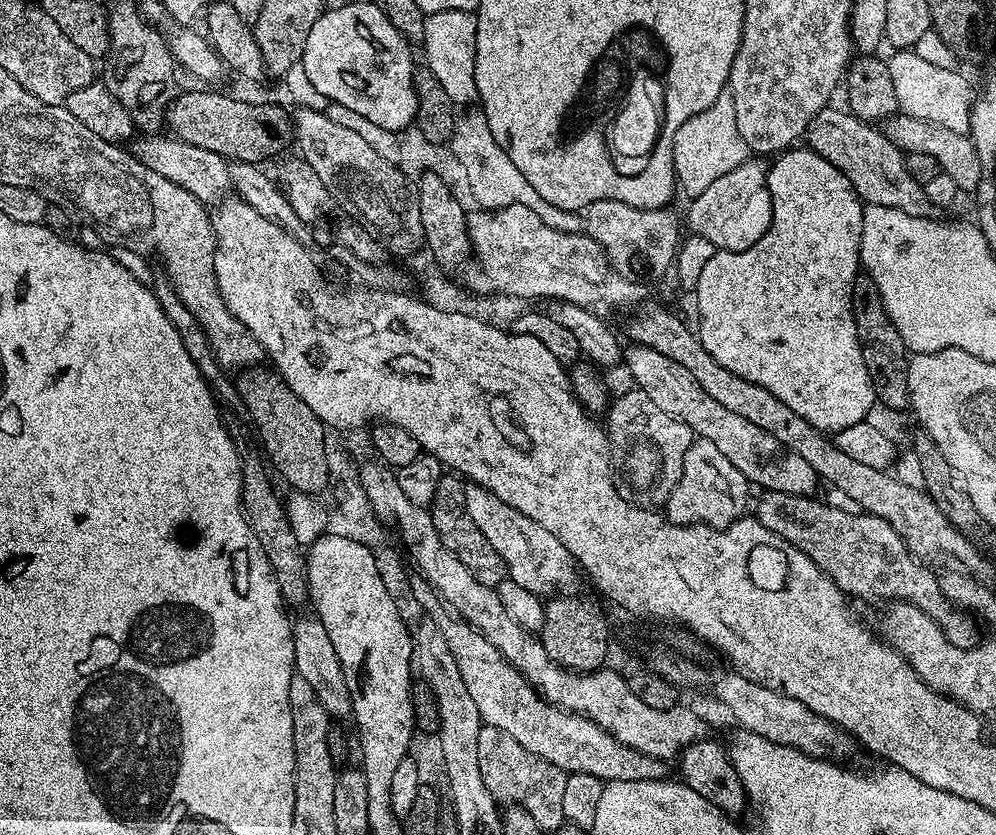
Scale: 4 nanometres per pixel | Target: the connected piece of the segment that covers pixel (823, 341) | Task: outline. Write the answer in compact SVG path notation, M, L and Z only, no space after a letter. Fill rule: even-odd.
M793 146L777 155L773 164L768 168L768 189L772 195L772 225L766 230L766 234L762 234L762 238L754 246L750 246L741 252L725 252L718 250L710 262L702 269L701 278L698 279L698 284L694 291L696 298L696 312L700 315L700 328L698 327L698 335L702 346L706 346L706 354L710 354L710 358L714 358L714 362L718 362L722 366L726 366L726 370L731 370L732 373L738 374L738 378L746 378L746 382L754 382L758 386L762 386L766 390L770 390L770 394L774 394L774 398L778 398L782 402L786 402L786 406L790 406L790 410L794 410L794 414L802 414L802 418L806 418L806 422L810 422L810 426L819 428L825 434L835 434L846 430L846 426L854 426L858 422L868 420L870 414L868 411L872 407L877 407L878 401L874 394L874 386L870 382L870 374L866 370L866 362L862 358L862 350L858 342L858 330L854 326L854 314L852 313L852 287L856 281L858 273L861 271L860 263L860 239L862 238L862 222L864 221L864 204L860 196L854 190L854 186L850 182L850 178L846 178L846 174L842 174L842 170L838 170L838 166L831 164L826 158L819 156L812 148L807 146Z

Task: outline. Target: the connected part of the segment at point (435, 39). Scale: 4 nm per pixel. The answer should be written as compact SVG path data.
M466 10L430 12L424 17L423 63L438 78L450 102L457 106L472 106L478 100L478 82L474 82L476 53L476 18Z

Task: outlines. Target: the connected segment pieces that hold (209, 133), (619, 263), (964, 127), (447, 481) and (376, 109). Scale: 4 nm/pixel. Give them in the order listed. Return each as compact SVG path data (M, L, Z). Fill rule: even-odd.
M209 88L179 93L168 109L166 122L179 139L200 146L202 149L212 150L224 159L237 163L242 161L251 164L263 163L264 159L282 151L288 144L290 146L295 137L293 117L284 107L272 102L240 100L216 90L209 90Z
M609 200L594 202L586 209L586 232L594 238L594 242L598 242L598 246L612 263L612 269L625 276L627 280L633 282L660 280L667 272L669 274L673 271L677 251L682 244L682 235L680 236L682 220L681 217L679 220L672 211L671 207L642 210L638 206L626 206L626 202L610 202Z
M896 50L887 57L890 78L894 82L894 94L898 98L898 109L910 118L922 118L922 122L934 122L934 126L946 126L946 130L954 130L954 134L967 136L970 133L970 118L972 117L972 101L974 91L963 76L963 71L946 70L943 66L933 66L918 58L914 50Z
M446 474L440 479L430 505L434 530L438 530L442 546L446 546L446 550L450 550L450 554L454 554L454 558L458 558L458 562L462 562L462 566L466 566L466 570L470 570L470 574L478 578L478 582L500 586L500 583L505 583L508 575L504 559L498 554L498 550L494 550L494 546L490 546L490 542L486 542L486 534L482 534L482 530L474 526L474 518L470 518L464 505L465 487L465 481L456 474Z
M379 3L344 4L341 8L329 7L318 18L318 22L314 22L310 38L306 38L303 64L315 89L324 94L329 102L346 106L346 110L354 110L362 114L362 118L370 118L370 122L374 122L374 126L382 126L382 130L400 134L403 128L411 129L416 119L412 52L413 45L402 34L398 34L398 30L394 30L394 22L386 18Z

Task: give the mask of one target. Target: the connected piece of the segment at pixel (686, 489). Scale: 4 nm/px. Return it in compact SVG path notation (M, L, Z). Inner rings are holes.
M693 439L690 450L682 462L682 478L670 494L666 505L666 515L672 524L709 524L712 528L727 528L735 520L741 519L749 511L747 478L714 446L714 442Z

